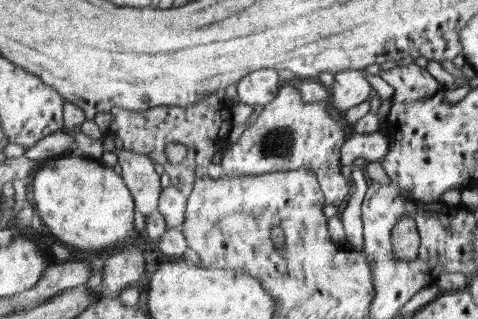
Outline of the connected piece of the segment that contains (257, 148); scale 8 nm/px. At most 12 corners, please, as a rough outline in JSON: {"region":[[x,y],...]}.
{"region":[[285,82],[220,161],[227,175],[308,167],[325,204],[342,174],[348,126],[327,100]]}

